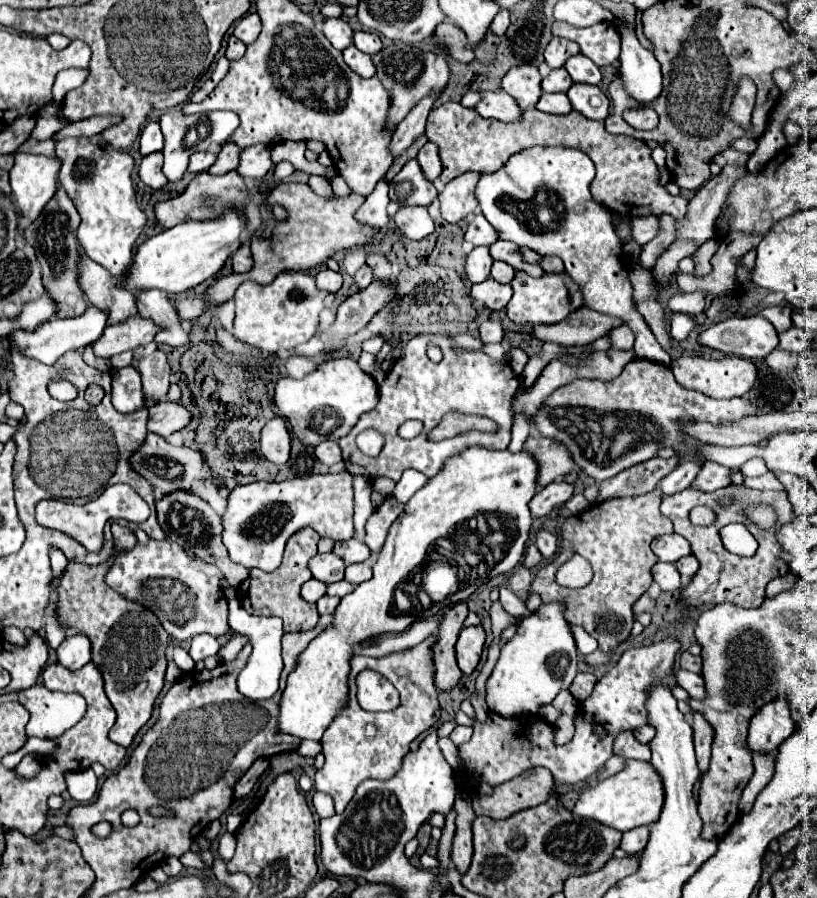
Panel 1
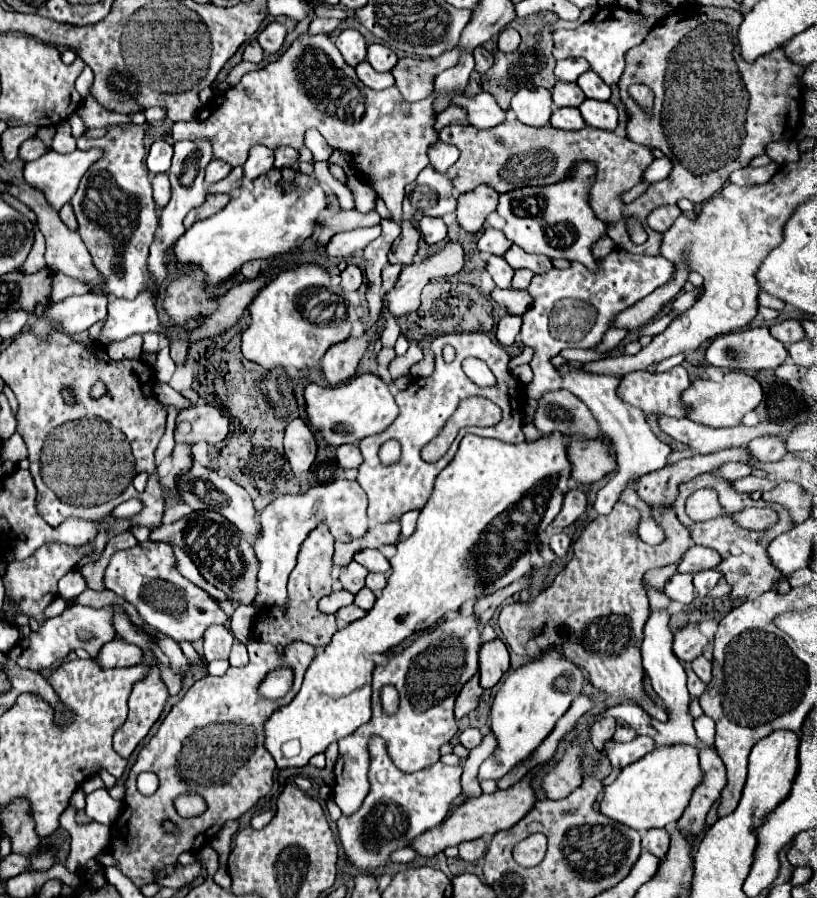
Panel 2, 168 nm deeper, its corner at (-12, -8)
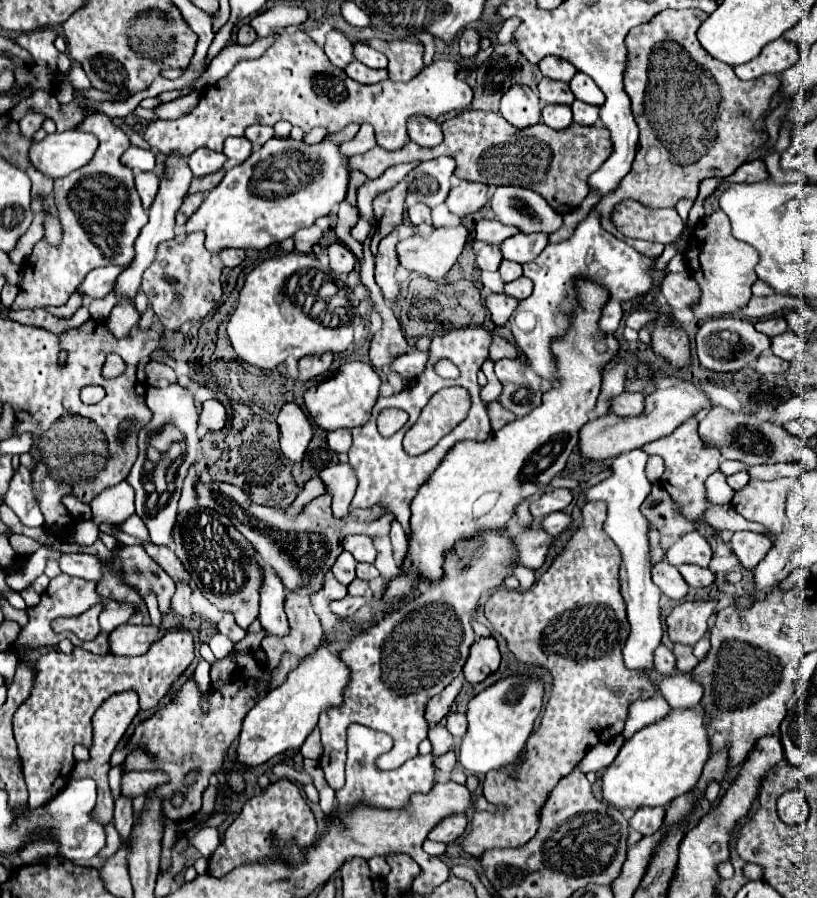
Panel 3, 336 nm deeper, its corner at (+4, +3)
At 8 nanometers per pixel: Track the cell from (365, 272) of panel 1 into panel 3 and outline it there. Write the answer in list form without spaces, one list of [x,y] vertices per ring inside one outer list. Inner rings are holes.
[[[394,230],[386,238],[382,238],[378,246],[378,254],[376,254],[376,284],[380,286],[382,294],[390,300],[396,300],[400,294],[400,286],[394,278],[396,268],[398,268],[396,242],[398,242],[398,232]]]

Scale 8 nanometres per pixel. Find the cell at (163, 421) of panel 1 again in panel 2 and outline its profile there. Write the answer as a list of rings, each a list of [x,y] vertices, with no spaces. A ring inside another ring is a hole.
[[[194,405],[176,417],[176,443],[222,443],[228,435],[230,419],[214,405]]]

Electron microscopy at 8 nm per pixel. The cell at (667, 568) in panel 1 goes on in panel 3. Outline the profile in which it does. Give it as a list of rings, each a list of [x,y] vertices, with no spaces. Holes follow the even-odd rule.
[[[664,560],[652,568],[652,580],[672,600],[682,600],[688,594],[688,584],[680,576],[678,568]]]

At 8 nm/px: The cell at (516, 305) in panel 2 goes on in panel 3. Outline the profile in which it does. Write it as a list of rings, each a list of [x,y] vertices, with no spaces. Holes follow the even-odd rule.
[[[520,276],[518,280],[512,280],[508,284],[504,284],[504,294],[516,298],[516,300],[524,300],[532,294],[532,282],[524,276]]]

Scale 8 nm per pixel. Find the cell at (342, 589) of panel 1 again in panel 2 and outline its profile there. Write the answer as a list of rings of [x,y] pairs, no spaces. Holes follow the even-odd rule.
[[[364,587],[358,595],[356,595],[356,605],[358,607],[362,607],[364,611],[370,611],[370,607],[374,607],[374,601],[376,601],[376,595],[368,589],[368,587]]]

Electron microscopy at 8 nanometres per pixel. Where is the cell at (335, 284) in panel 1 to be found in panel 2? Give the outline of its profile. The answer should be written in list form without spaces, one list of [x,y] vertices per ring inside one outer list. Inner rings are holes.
[[[348,265],[342,273],[342,289],[344,291],[356,291],[362,283],[364,283],[364,275],[362,275],[362,269],[356,267],[356,265]]]

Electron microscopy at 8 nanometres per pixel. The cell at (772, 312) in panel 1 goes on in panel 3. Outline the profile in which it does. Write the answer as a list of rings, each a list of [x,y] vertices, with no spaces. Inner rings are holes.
[[[774,316],[774,318],[768,318],[768,320],[758,320],[754,326],[756,326],[756,330],[764,332],[770,338],[774,338],[778,334],[784,334],[788,330],[788,322],[782,316]]]

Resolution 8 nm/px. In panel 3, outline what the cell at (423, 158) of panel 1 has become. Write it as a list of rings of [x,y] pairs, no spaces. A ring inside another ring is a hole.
[[[416,116],[408,122],[408,134],[410,134],[412,142],[416,142],[418,146],[424,146],[424,148],[434,148],[442,140],[440,126],[434,120],[424,118],[424,116]]]

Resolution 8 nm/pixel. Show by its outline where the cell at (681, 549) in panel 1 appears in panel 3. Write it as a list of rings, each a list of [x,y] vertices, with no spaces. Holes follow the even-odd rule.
[[[694,530],[684,536],[680,536],[670,550],[666,552],[666,558],[670,564],[680,566],[680,564],[698,564],[702,568],[708,568],[710,558],[712,558],[712,548],[706,542],[706,538]]]

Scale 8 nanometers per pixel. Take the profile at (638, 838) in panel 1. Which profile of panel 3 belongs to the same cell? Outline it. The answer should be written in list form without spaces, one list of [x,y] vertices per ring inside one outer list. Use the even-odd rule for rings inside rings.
[[[640,808],[630,818],[630,826],[642,836],[654,834],[664,824],[664,808]]]

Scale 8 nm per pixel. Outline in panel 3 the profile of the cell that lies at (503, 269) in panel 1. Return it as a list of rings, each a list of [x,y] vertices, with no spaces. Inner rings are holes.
[[[502,260],[502,264],[500,264],[500,276],[502,276],[504,282],[512,282],[512,280],[522,276],[522,266],[518,262]]]

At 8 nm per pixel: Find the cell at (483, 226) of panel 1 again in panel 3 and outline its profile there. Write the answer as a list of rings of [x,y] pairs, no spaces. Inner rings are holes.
[[[478,220],[474,224],[474,238],[484,244],[502,244],[508,236],[518,234],[516,228],[504,226],[496,220]]]

